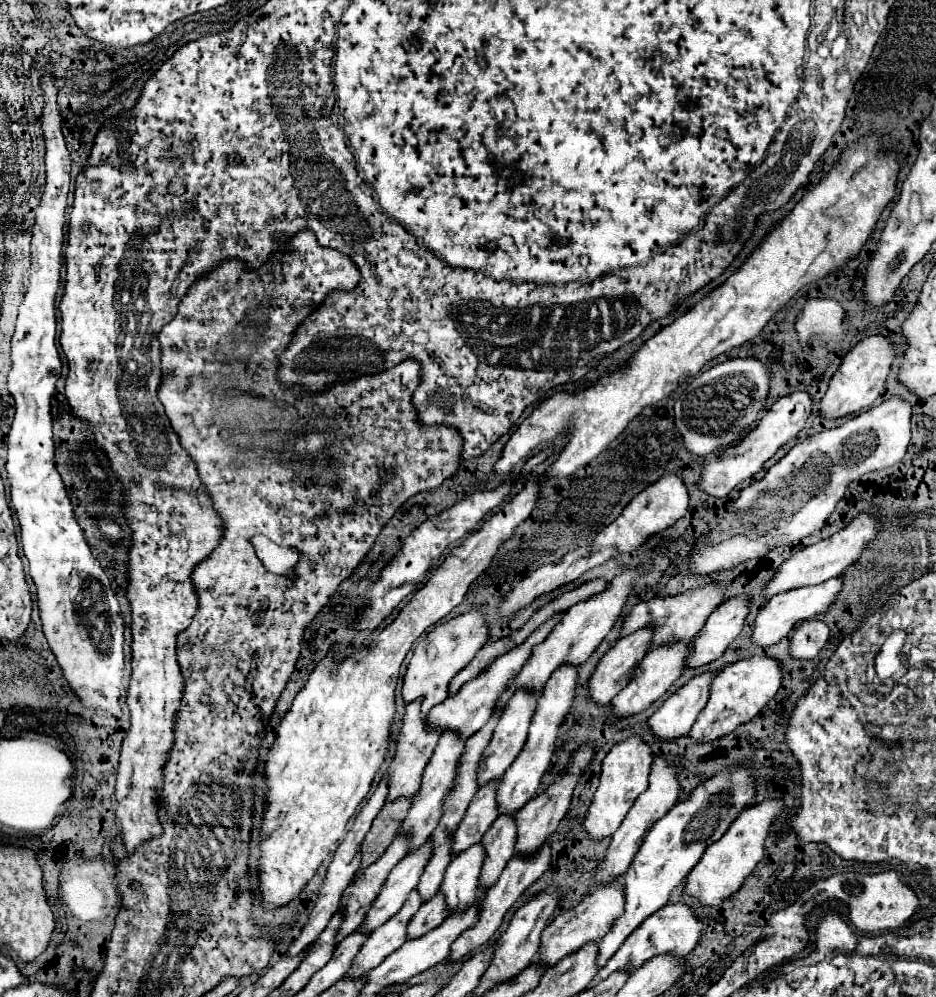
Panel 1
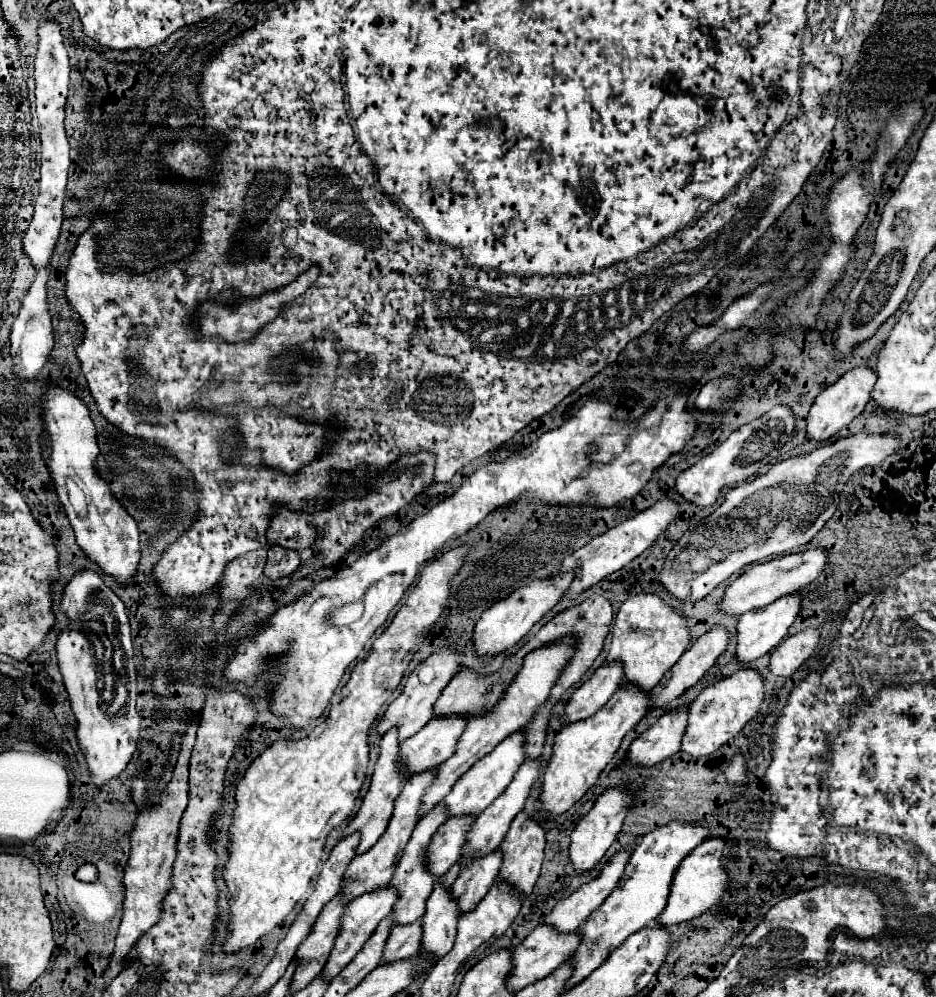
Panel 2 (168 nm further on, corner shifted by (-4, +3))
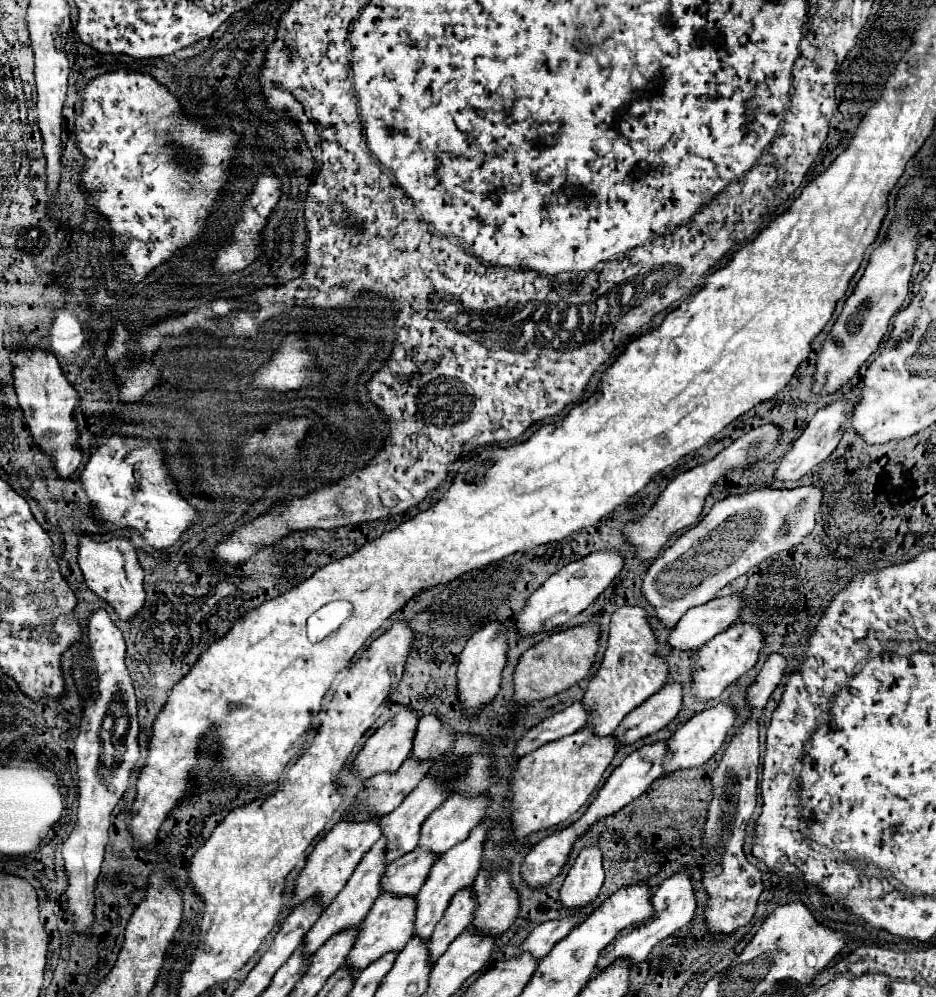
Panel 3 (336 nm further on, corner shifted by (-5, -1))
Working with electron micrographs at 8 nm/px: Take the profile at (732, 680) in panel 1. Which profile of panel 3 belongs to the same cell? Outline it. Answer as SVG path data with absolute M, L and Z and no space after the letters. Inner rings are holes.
M716 704L700 714L696 714L694 718L690 718L684 726L680 726L670 738L668 738L668 750L662 762L664 774L672 774L676 770L682 768L694 768L694 766L702 766L704 762L708 762L712 758L712 754L722 746L722 742L726 740L728 730L734 726L734 710L730 704Z

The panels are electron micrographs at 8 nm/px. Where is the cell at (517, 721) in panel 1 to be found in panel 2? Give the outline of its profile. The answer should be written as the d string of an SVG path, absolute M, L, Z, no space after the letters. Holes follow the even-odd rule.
M517 730L509 734L501 744L495 746L493 752L477 760L457 782L455 788L445 796L445 804L449 808L451 816L461 816L461 814L481 814L513 780L515 772L519 770L519 764L525 762L525 740L527 734L523 730Z

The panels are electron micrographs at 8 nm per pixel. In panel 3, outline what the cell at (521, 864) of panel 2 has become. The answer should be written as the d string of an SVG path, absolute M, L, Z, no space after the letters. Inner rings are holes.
M478 872L472 894L478 900L472 916L472 928L476 932L496 938L516 920L520 906L508 872Z

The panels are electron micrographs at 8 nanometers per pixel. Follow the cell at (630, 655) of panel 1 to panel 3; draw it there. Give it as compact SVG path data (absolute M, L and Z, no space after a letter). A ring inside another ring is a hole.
M576 702L570 708L554 714L554 716L548 716L540 724L532 726L516 742L514 756L522 758L522 756L530 754L532 750L536 750L536 748L540 748L540 746L544 746L548 742L554 742L554 740L560 740L564 736L570 736L570 734L582 730L586 726L586 720L588 720L586 708L580 702Z

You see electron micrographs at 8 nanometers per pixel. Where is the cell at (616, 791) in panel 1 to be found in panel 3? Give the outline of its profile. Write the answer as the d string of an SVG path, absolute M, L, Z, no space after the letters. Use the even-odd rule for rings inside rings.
M594 844L582 850L576 862L572 864L560 888L560 902L568 910L586 908L596 900L602 884L604 884L602 856L600 856L600 848L596 848Z

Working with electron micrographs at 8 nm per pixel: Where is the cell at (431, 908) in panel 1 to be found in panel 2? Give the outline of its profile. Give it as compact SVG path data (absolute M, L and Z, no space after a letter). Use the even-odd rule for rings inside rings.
M415 920L413 924L395 926L391 932L391 940L387 940L387 952L383 952L383 964L409 958L419 952L423 938L423 922Z

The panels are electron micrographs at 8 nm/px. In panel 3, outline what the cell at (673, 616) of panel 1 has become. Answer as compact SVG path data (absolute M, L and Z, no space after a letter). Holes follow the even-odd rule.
M622 606L612 614L608 650L604 654L600 670L590 680L588 690L582 698L582 704L588 710L586 726L590 726L596 736L610 736L630 710L638 708L644 700L648 700L664 686L668 666L654 654L656 648L658 644L644 608Z

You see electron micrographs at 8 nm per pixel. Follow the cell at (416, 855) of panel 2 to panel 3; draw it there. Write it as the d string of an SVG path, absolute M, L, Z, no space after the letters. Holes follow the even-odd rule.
M380 894L376 898L374 906L370 908L368 916L360 922L356 942L354 942L352 950L348 952L346 966L352 972L360 972L374 960L382 958L386 952L400 952L404 948L404 944L412 938L412 912L416 912L414 908L416 908L416 904L412 904L412 898L400 900L400 898L394 898L388 894Z

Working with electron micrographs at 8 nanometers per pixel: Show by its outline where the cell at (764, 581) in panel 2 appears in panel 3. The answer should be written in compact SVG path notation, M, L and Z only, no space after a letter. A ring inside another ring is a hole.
M736 596L714 598L708 604L702 604L698 608L690 608L680 618L676 628L670 632L668 646L674 648L674 650L696 650L696 648L704 646L708 640L712 640L716 634L728 630L734 624L734 620L736 620L736 612L740 612L740 598L736 598Z

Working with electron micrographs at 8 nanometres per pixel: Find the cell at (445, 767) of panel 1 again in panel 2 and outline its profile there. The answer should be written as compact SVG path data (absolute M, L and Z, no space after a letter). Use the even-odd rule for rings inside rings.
M437 766L431 768L431 770L423 770L423 772L415 774L405 784L403 792L395 800L395 810L393 810L391 822L389 822L385 834L381 836L381 840L371 850L367 850L365 854L355 856L355 860L349 864L349 868L345 872L343 886L341 886L347 900L351 900L351 898L355 898L355 896L359 896L363 892L369 892L373 888L383 888L383 886L387 886L391 882L391 878L395 874L395 868L397 868L397 862L401 858L401 852L405 850L405 846L407 846L407 842L411 838L411 832L415 830L415 824L419 822L419 810L421 810L421 804L423 804L423 796L427 792L427 788L435 782L435 778L437 778Z

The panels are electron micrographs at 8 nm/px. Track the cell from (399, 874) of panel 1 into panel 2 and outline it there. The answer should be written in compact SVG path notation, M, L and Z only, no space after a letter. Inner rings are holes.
M391 884L385 886L385 888L377 888L373 892L365 892L365 894L357 896L355 900L351 900L349 902L349 908L347 908L347 912L343 916L343 928L339 932L339 938L335 942L335 948L331 950L331 956L329 956L329 960L325 964L325 970L321 974L335 978L335 974L341 972L343 966L357 956L357 952L371 938L371 934L375 932L375 928L379 926L379 922L393 912L393 906L395 906L397 900L399 900L399 890L395 886L391 886Z

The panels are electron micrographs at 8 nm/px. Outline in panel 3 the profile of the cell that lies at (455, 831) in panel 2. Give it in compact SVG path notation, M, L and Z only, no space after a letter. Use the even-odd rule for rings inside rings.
M426 848L408 852L408 856L402 856L386 868L380 880L382 892L390 892L394 896L414 896L420 890L420 884L424 884L424 876L428 876L428 868L434 860L436 856L432 856Z

